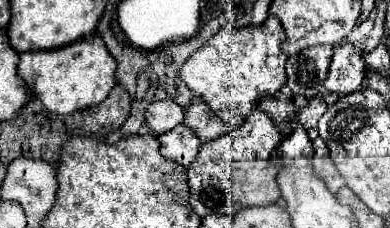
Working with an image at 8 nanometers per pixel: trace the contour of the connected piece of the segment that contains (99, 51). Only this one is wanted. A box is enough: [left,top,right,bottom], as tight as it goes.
[19,36,115,114]

